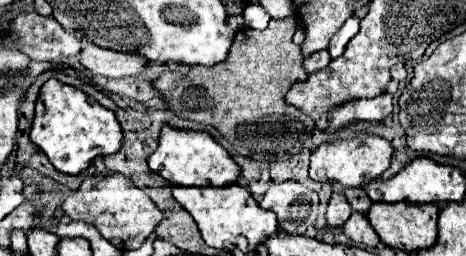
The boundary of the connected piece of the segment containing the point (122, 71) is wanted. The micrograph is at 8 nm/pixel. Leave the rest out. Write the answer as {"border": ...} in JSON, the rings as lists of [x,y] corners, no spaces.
{"border":[[[84,42],[82,52],[78,54],[80,64],[90,70],[94,76],[104,78],[124,78],[136,76],[146,68],[146,58],[142,60],[140,54],[124,54],[106,48],[98,48],[92,42]]]}

